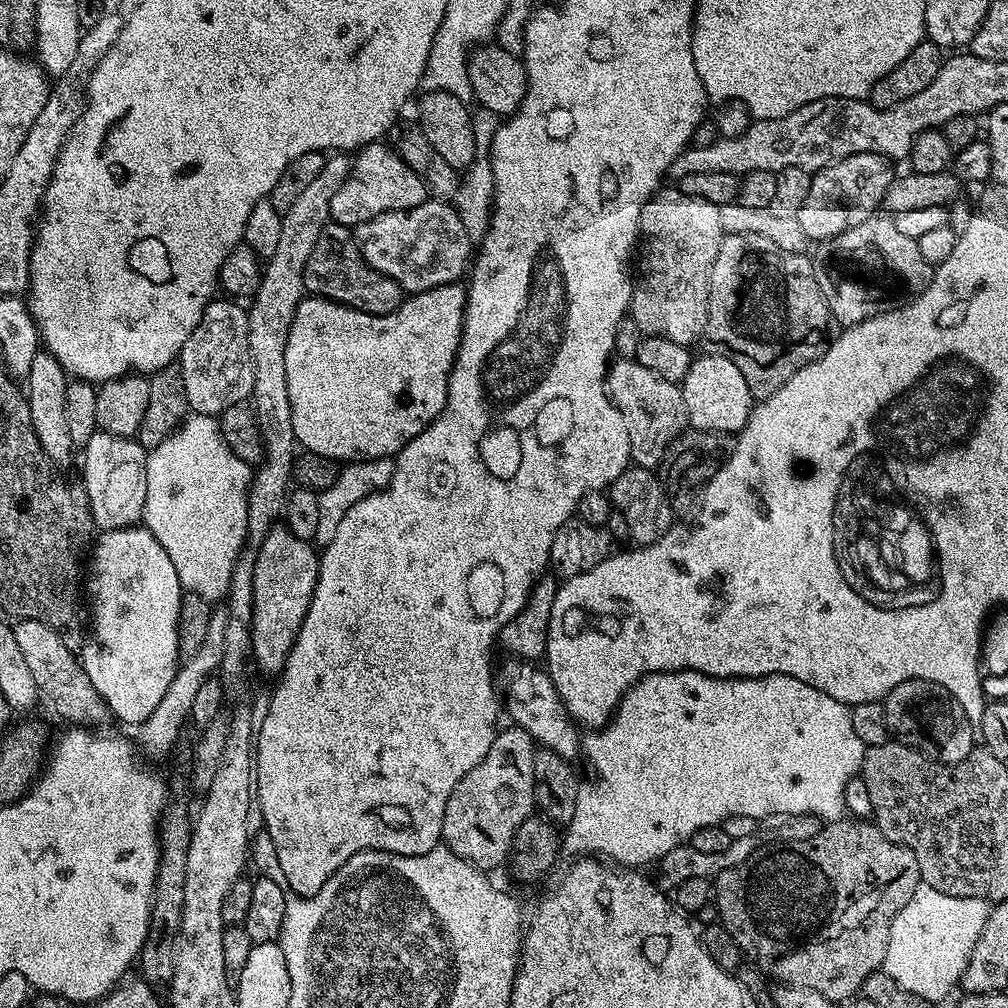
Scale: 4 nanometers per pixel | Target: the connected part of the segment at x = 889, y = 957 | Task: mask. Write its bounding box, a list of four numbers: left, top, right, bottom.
[882,883,989,1002]

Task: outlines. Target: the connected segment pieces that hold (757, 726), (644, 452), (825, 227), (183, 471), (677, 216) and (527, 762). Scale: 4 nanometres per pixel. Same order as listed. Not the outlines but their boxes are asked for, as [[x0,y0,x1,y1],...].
[[567,668,865,870],[606,359,688,468],[795,154,894,242],[141,414,251,602],[630,190,726,346],[440,726,537,866]]

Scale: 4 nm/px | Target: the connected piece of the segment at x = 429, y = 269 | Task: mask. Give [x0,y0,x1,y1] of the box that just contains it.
[354,198,474,294]

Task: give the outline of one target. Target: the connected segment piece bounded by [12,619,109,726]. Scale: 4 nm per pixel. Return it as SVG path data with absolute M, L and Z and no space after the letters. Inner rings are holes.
M17 619L12 633L14 642L18 642L18 646L22 649L26 666L30 666L30 675L34 677L37 693L43 699L45 696L52 704L60 704L69 696L72 704L62 705L60 712L70 720L68 722L71 725L100 726L104 716L109 715L108 707L104 705L104 699L94 690L90 678L86 678L83 663L77 657L76 660L72 657L75 656L73 649L66 647L62 638L42 622Z

